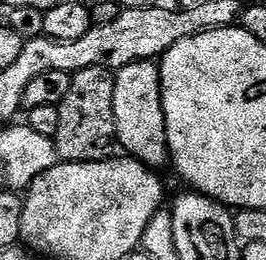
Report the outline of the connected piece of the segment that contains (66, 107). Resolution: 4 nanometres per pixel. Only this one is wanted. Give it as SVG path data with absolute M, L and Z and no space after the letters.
M89 66L76 70L70 75L72 88L68 96L58 106L60 129L52 140L52 146L58 149L58 158L64 162L102 162L111 157L116 150L116 116L114 115L114 97L116 84L115 71L103 66Z

